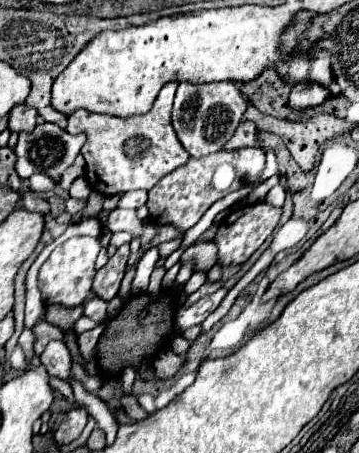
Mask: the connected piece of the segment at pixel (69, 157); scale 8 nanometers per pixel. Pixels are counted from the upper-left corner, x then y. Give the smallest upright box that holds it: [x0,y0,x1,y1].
[16,123,86,181]

